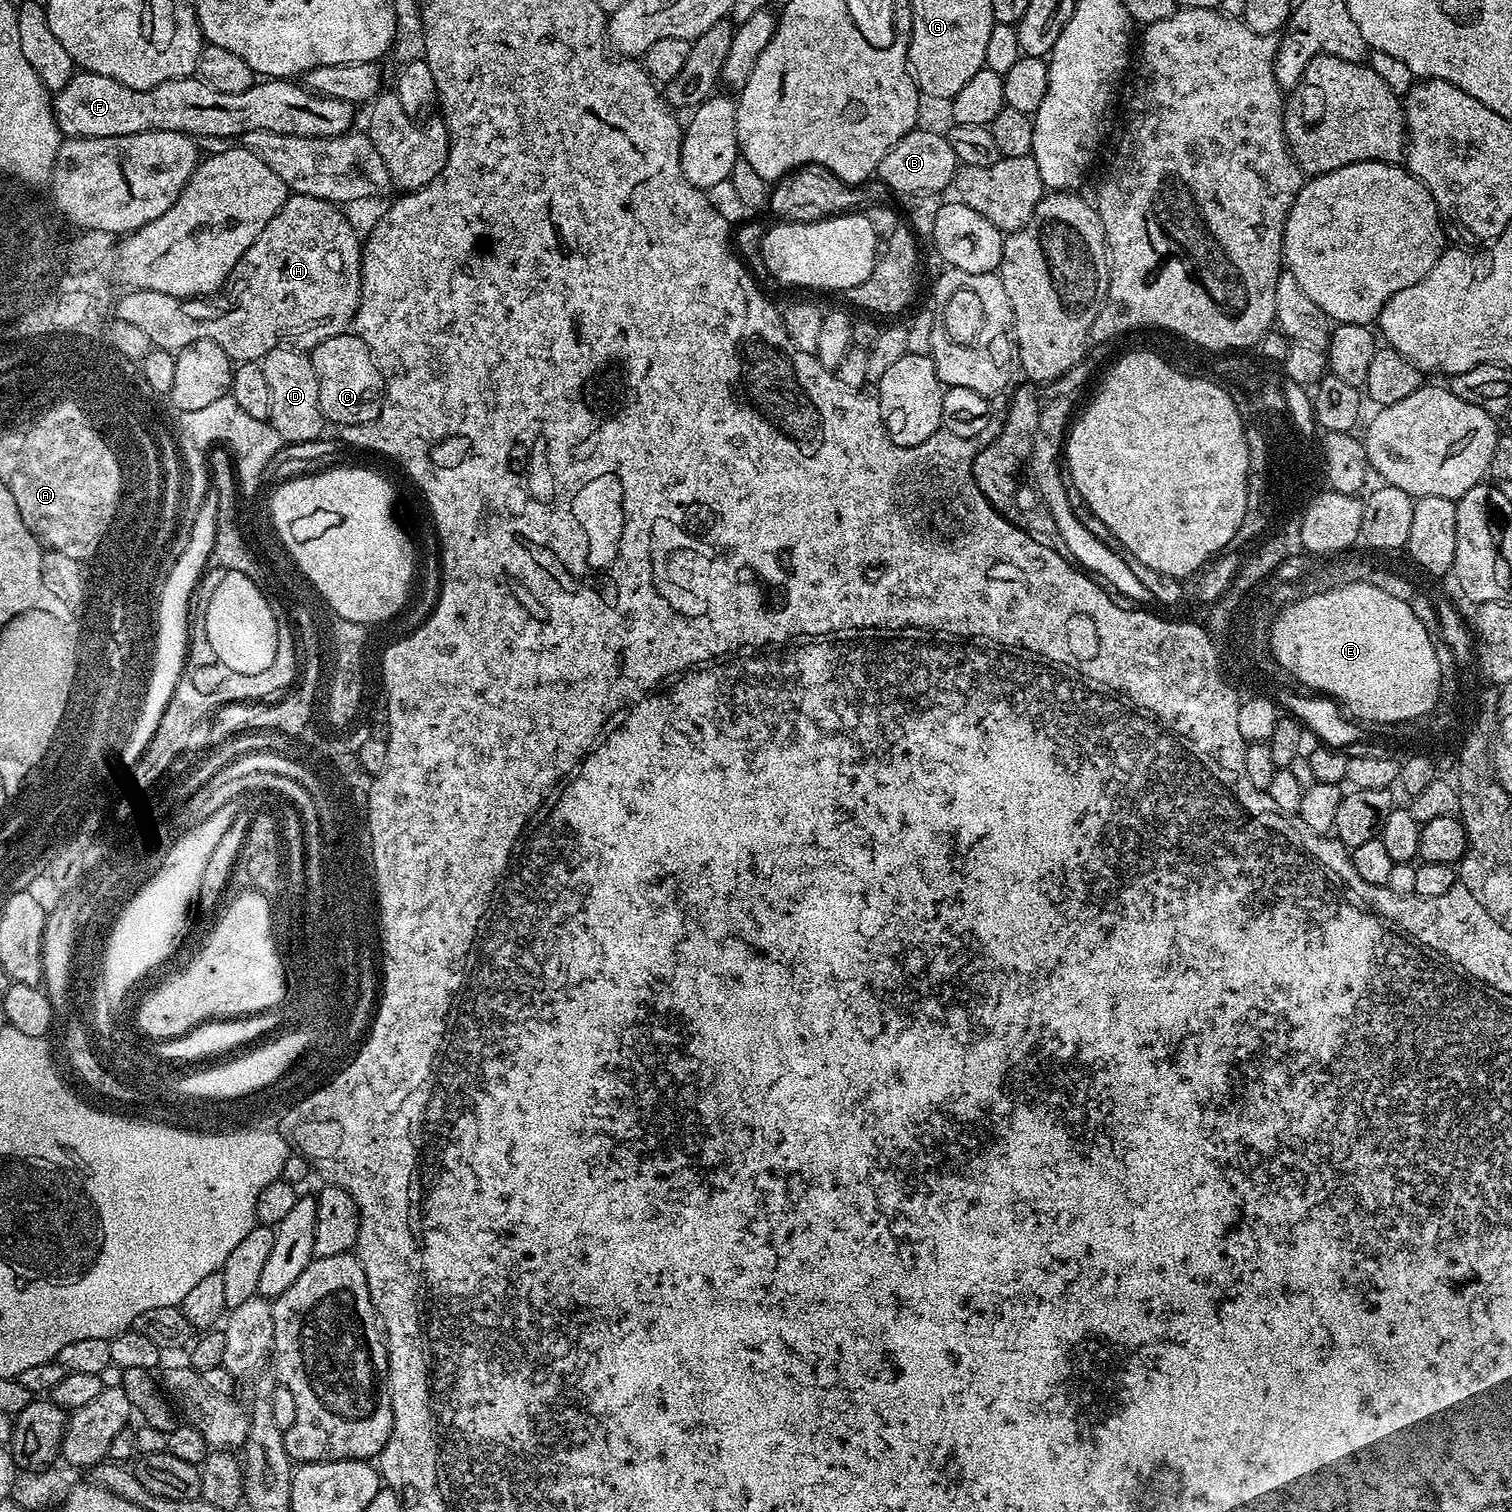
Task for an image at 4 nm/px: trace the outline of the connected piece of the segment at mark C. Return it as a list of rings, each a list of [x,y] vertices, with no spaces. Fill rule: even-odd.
[[[351,331],[339,332],[337,336],[325,335],[323,339],[310,352],[314,374],[318,378],[320,413],[329,425],[371,424],[380,417],[384,380],[366,342]]]

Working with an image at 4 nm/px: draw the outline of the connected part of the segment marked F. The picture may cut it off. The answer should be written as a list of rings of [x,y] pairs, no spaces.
[[[80,70],[73,75],[71,82],[61,90],[61,92],[55,93],[54,96],[54,111],[57,115],[56,117],[56,125],[60,127],[61,133],[65,137],[71,138],[74,136],[125,136],[126,134],[138,134],[139,132],[187,132],[189,136],[193,138],[203,138],[205,136],[218,136],[221,138],[229,138],[228,136],[236,136],[236,138],[243,137],[245,132],[273,132],[274,134],[286,134],[287,136],[301,136],[302,138],[326,138],[327,136],[343,136],[351,131],[353,131],[354,124],[352,124],[352,119],[355,118],[356,112],[354,109],[353,101],[351,100],[339,100],[334,96],[323,96],[320,92],[310,92],[307,88],[304,87],[303,83],[297,82],[292,78],[264,78],[259,82],[254,83],[250,86],[250,90],[242,90],[242,94],[226,94],[222,90],[218,90],[213,86],[213,84],[209,84],[207,80],[203,78],[197,78],[195,75],[184,76],[180,80],[171,80],[170,82],[164,82],[159,84],[158,86],[151,88],[150,90],[130,90],[130,86],[122,86],[122,82],[114,82],[114,78],[106,78],[105,76],[99,76],[96,72],[89,72],[87,70]]]

